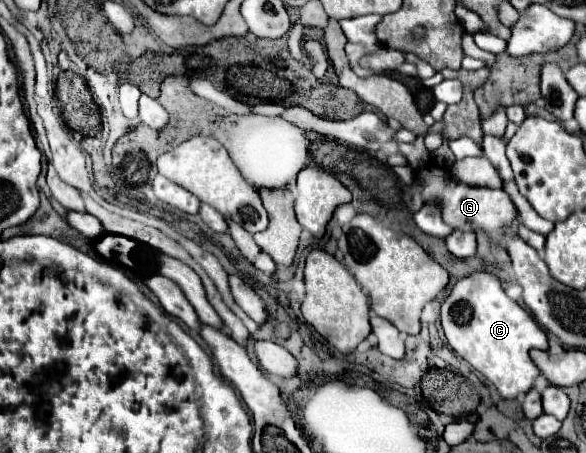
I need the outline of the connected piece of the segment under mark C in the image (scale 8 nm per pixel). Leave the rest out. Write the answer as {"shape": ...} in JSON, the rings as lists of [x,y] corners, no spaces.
{"shape":[[[474,272],[454,284],[452,292],[442,302],[442,330],[446,334],[450,348],[470,366],[474,366],[486,380],[490,380],[504,400],[512,400],[518,394],[522,396],[532,388],[532,382],[540,374],[540,370],[532,364],[528,352],[532,348],[538,350],[548,348],[548,338],[544,330],[524,308],[520,308],[512,298],[506,296],[506,292],[500,286],[500,280],[488,272]]]}

